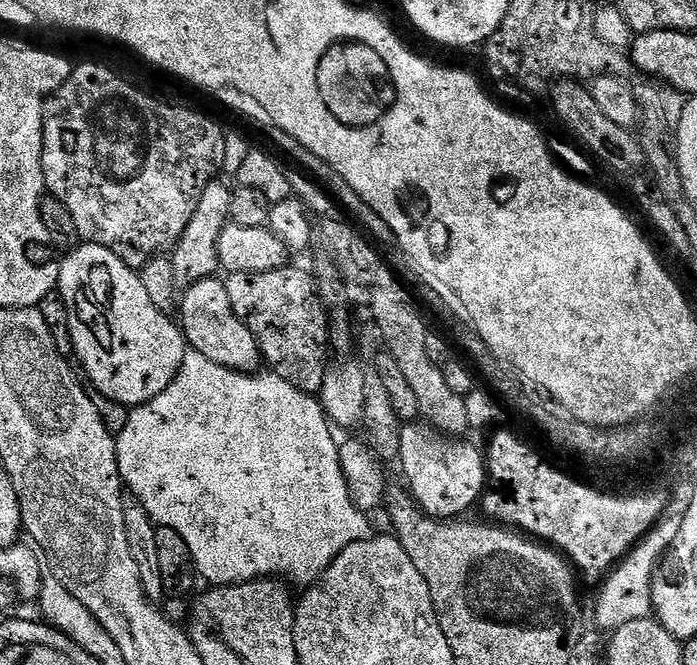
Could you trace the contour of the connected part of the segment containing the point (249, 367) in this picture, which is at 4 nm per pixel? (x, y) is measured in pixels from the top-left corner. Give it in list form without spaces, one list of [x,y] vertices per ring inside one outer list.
[[[212,279],[195,281],[183,289],[184,297],[180,300],[178,323],[187,347],[198,354],[206,354],[210,362],[218,362],[218,366],[223,368],[255,373],[262,364],[258,342],[250,329],[234,314],[225,281]]]

